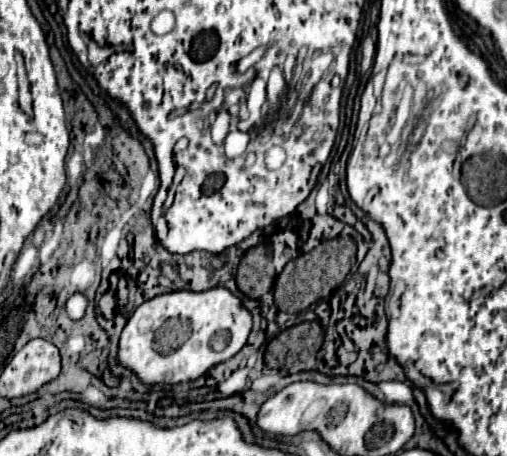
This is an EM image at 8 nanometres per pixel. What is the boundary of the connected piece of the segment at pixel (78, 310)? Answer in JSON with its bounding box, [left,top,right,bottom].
[67,294,87,320]

